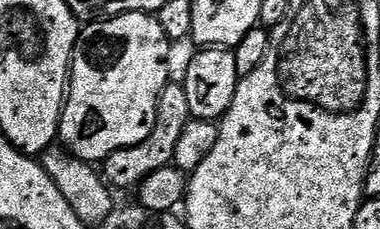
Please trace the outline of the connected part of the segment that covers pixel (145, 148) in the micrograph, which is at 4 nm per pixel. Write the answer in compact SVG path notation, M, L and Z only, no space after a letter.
M169 82L165 86L165 90L161 90L161 98L157 102L157 122L153 126L149 138L145 138L145 142L141 142L137 146L122 148L109 154L101 164L103 179L115 190L118 188L138 189L139 185L143 184L157 170L168 167L174 161L177 141L192 118L189 98L185 98L182 83Z

